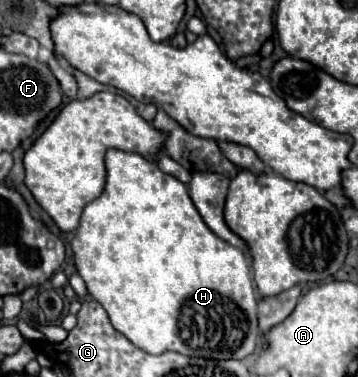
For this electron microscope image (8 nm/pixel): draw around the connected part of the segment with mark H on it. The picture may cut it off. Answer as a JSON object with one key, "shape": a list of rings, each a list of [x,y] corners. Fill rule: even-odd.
{"shape":[[[108,150],[106,154],[106,188],[104,192],[92,200],[84,212],[80,226],[76,230],[76,236],[72,240],[72,250],[74,250],[74,262],[78,268],[78,274],[88,286],[90,296],[104,306],[104,310],[110,316],[112,326],[122,332],[136,348],[148,352],[148,354],[162,354],[162,352],[178,352],[184,356],[202,356],[202,358],[212,358],[212,360],[242,360],[254,354],[256,344],[258,344],[258,320],[254,314],[254,284],[250,276],[250,266],[244,256],[244,252],[224,240],[220,240],[202,220],[198,214],[188,188],[174,176],[164,174],[154,162],[148,162],[140,154],[130,154],[130,152],[120,152],[120,150]]]}

